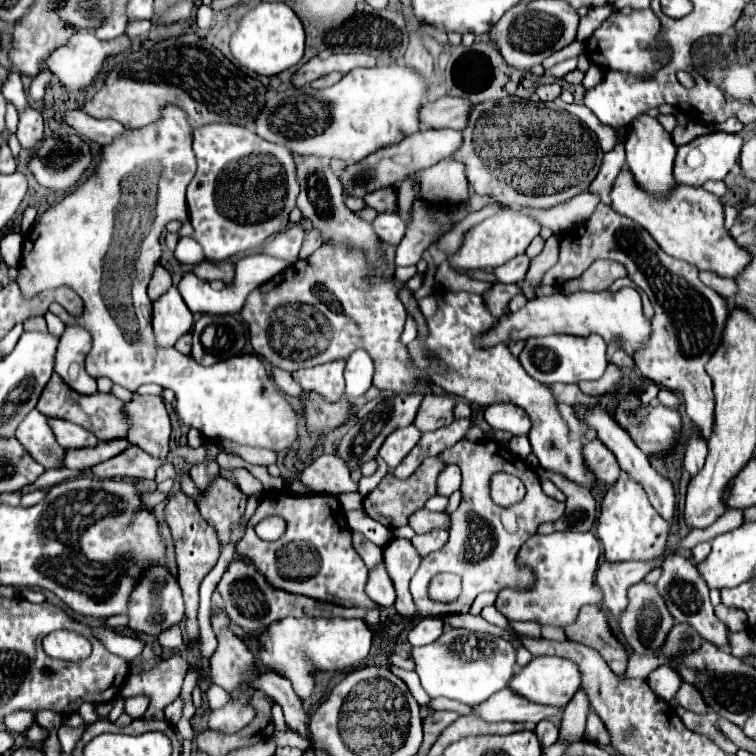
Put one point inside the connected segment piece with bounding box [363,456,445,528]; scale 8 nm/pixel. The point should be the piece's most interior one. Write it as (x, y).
(393, 501)

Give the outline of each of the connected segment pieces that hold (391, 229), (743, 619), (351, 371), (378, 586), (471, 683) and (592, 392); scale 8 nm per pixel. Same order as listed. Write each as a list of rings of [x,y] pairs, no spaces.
[[[379,214],[373,222],[377,236],[391,246],[397,246],[405,236],[405,222],[397,214]]]
[[[723,604],[715,606],[715,614],[725,622],[731,632],[739,632],[747,626],[747,615],[737,608],[727,608]]]
[[[359,348],[347,358],[347,366],[345,366],[347,388],[345,388],[345,394],[349,398],[357,398],[357,396],[365,394],[371,388],[371,380],[373,380],[373,360],[367,352],[363,352]]]
[[[383,562],[375,564],[369,570],[365,592],[379,606],[393,606],[395,604],[395,588],[393,588],[393,582],[391,582]]]
[[[447,628],[435,642],[411,648],[411,660],[415,662],[415,672],[419,674],[421,686],[429,698],[445,696],[471,706],[487,700],[509,684],[515,666],[515,646],[491,634]]]
[[[609,364],[607,372],[599,380],[595,380],[595,382],[579,382],[579,388],[589,396],[601,396],[601,394],[609,394],[617,386],[617,382],[621,378],[623,378],[621,370],[615,364]]]

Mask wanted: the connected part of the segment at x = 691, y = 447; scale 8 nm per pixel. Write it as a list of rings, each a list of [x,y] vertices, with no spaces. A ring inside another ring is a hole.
[[[695,430],[693,436],[691,436],[689,442],[687,442],[683,466],[685,466],[685,470],[687,470],[691,476],[695,476],[695,474],[703,468],[705,458],[707,458],[707,442],[701,438],[699,430]]]

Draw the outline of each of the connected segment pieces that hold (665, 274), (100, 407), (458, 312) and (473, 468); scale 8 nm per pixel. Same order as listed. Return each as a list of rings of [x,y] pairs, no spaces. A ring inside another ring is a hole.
[[[599,204],[585,224],[563,236],[559,262],[545,272],[541,284],[559,288],[563,282],[579,278],[599,258],[623,264],[627,276],[653,304],[655,314],[651,318],[651,336],[635,352],[637,368],[645,378],[681,394],[687,416],[701,430],[703,438],[709,440],[715,422],[715,398],[705,364],[721,340],[721,330],[729,312],[727,302],[699,280],[697,266],[665,254],[645,228],[639,228],[639,224],[619,216],[605,204]]]
[[[51,376],[51,380],[47,382],[47,386],[43,388],[39,402],[37,402],[37,410],[41,414],[45,414],[47,418],[61,418],[61,420],[69,420],[75,422],[83,428],[89,428],[89,432],[93,432],[101,442],[109,442],[109,440],[119,440],[119,438],[127,438],[129,432],[129,418],[123,410],[123,402],[119,398],[115,398],[113,394],[93,394],[93,396],[79,396],[77,392],[71,392],[69,388],[65,388],[63,380],[59,380],[59,376]]]
[[[445,292],[441,294],[441,306],[437,314],[433,318],[427,318],[427,326],[429,326],[427,348],[435,352],[441,360],[445,360],[445,364],[449,366],[449,372],[435,376],[427,368],[427,356],[423,356],[423,350],[417,340],[409,344],[409,352],[415,364],[431,376],[433,384],[449,394],[461,396],[481,406],[489,406],[493,402],[513,402],[521,406],[533,422],[533,428],[529,432],[529,442],[541,466],[561,472],[567,478],[591,488],[595,484],[595,476],[591,476],[591,472],[587,472],[587,468],[581,462],[583,444],[567,440],[567,424],[563,424],[563,418],[555,408],[555,398],[549,392],[549,388],[545,384],[539,384],[537,380],[531,380],[531,376],[523,372],[523,366],[519,364],[517,358],[511,356],[507,344],[499,344],[489,350],[477,350],[473,346],[473,338],[479,332],[487,332],[487,328],[493,328],[495,322],[497,318],[489,314],[489,310],[483,304],[483,298],[467,292]]]
[[[459,440],[451,448],[439,454],[443,464],[457,464],[463,472],[463,484],[461,484],[461,504],[459,508],[449,514],[451,526],[449,526],[449,540],[443,548],[431,552],[425,556],[411,580],[411,594],[415,608],[419,612],[419,618],[423,616],[443,616],[443,614],[457,614],[457,612],[469,612],[473,600],[481,592],[499,592],[503,588],[531,588],[535,584],[535,574],[527,566],[519,566],[517,554],[519,548],[537,532],[537,526],[543,522],[555,522],[559,516],[563,516],[563,502],[551,500],[543,490],[539,476],[533,468],[529,468],[519,456],[511,454],[505,444],[495,440],[483,440],[483,442],[469,442]],[[495,472],[507,472],[517,476],[525,488],[527,494],[519,504],[513,504],[509,508],[497,506],[489,498],[487,482]],[[437,574],[457,574],[461,578],[461,594],[453,602],[437,602],[429,598],[429,584],[431,578]]]

